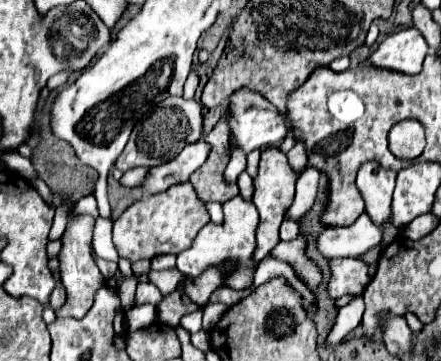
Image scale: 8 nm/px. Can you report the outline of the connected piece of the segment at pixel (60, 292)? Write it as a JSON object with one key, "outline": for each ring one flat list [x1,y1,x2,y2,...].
{"outline":[[53,271,53,275,55,275,55,291,49,297,49,307,53,311,59,311,67,301,67,293,65,293,65,287,63,287,63,283,59,279,59,271]]}

